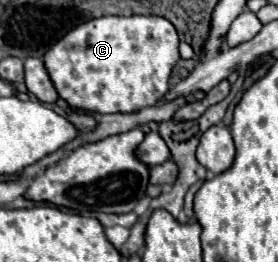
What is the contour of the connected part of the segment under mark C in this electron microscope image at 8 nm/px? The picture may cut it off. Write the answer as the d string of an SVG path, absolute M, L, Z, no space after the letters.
M102 16L72 28L42 60L58 96L74 110L138 112L154 106L168 92L170 72L180 60L178 34L160 16Z

